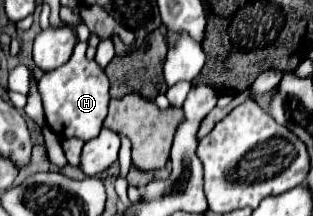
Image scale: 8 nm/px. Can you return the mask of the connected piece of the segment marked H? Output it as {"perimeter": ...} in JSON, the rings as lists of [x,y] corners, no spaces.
{"perimeter":[[[77,43],[73,57],[59,69],[47,71],[39,79],[39,91],[43,97],[43,109],[45,119],[55,135],[61,139],[65,137],[79,137],[83,141],[89,141],[99,135],[103,121],[107,117],[109,107],[109,79],[105,71],[85,57],[85,43]]]}

